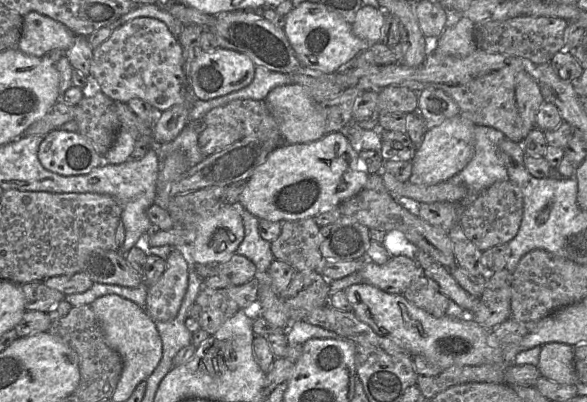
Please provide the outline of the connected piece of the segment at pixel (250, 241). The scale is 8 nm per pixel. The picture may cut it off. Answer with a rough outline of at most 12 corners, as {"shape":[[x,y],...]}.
{"shape":[[239,202],[245,232],[235,253],[265,273],[275,259],[271,242],[260,236],[259,218]]}

